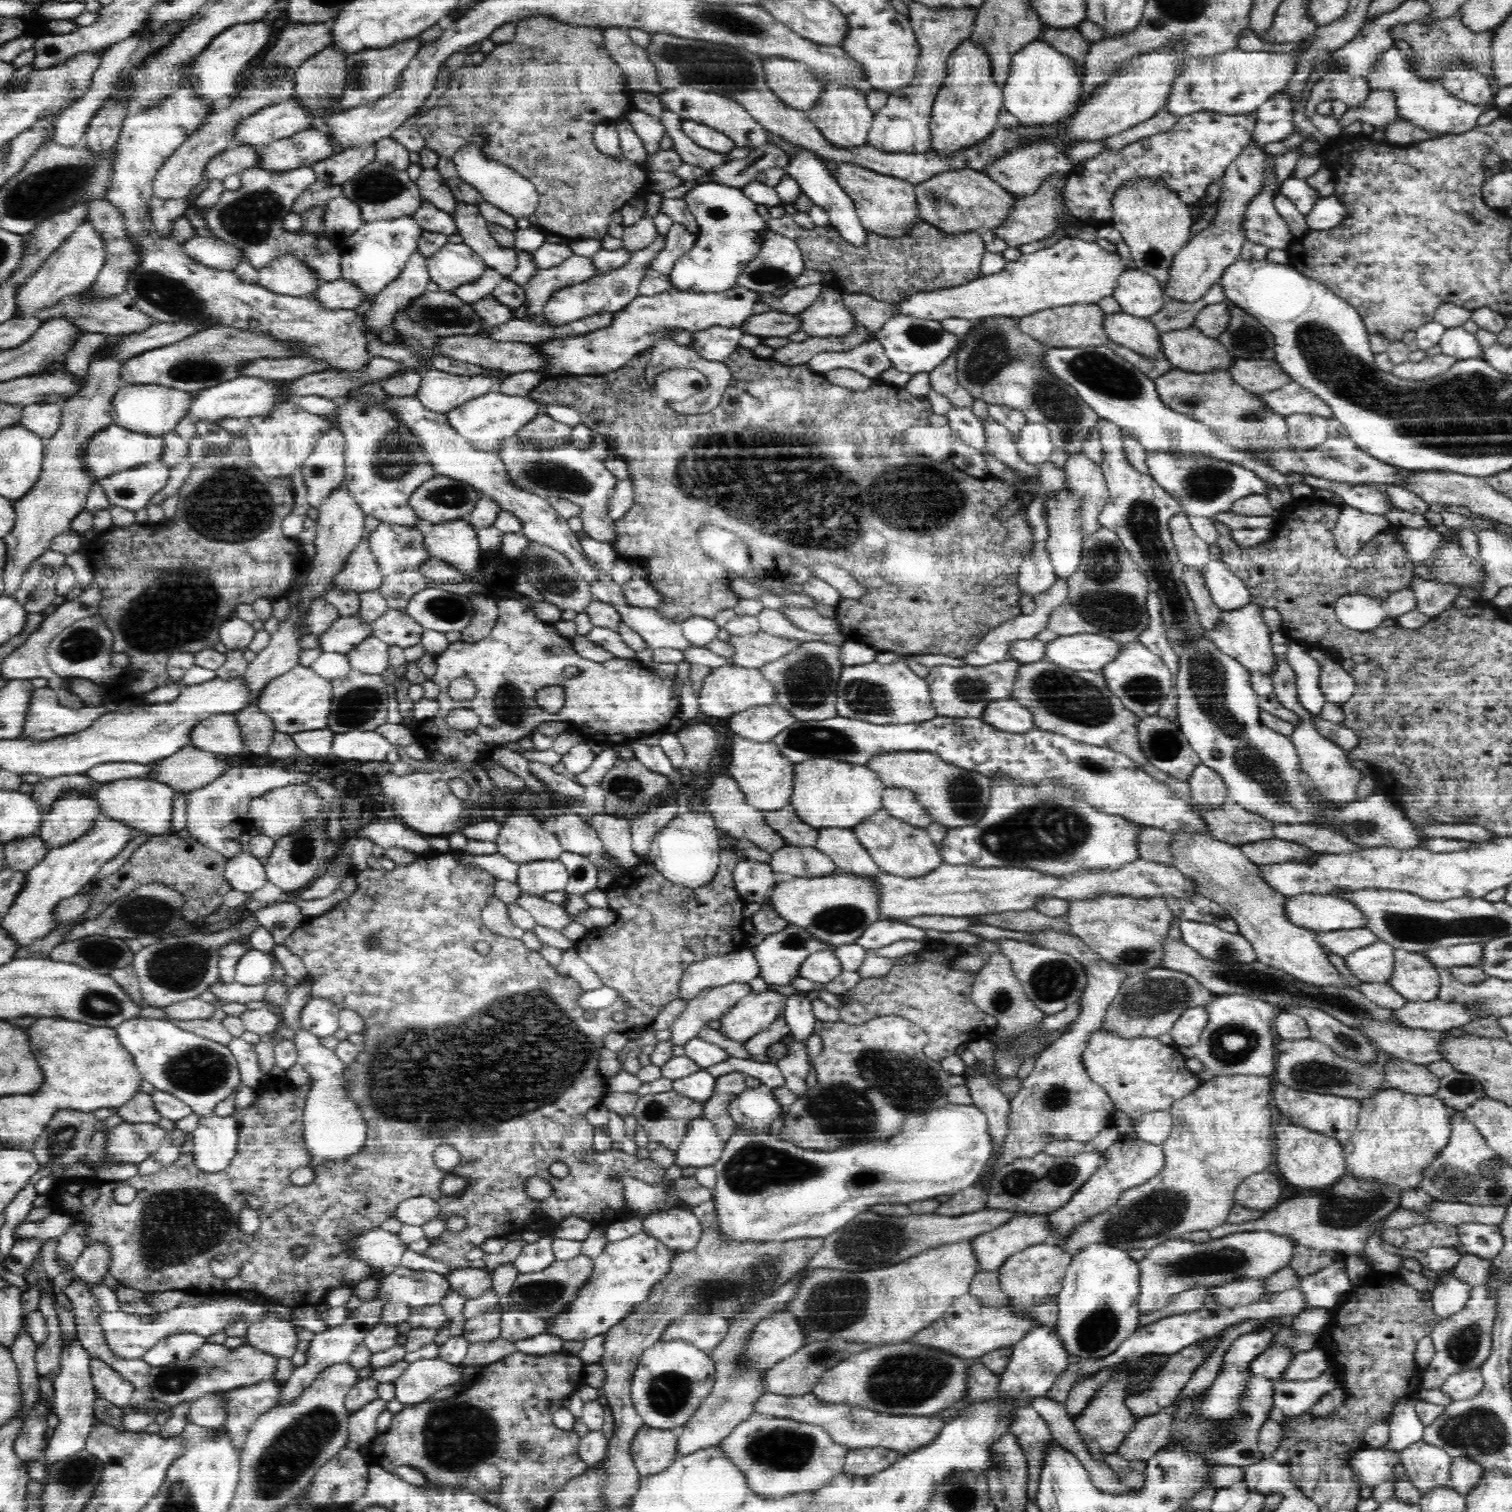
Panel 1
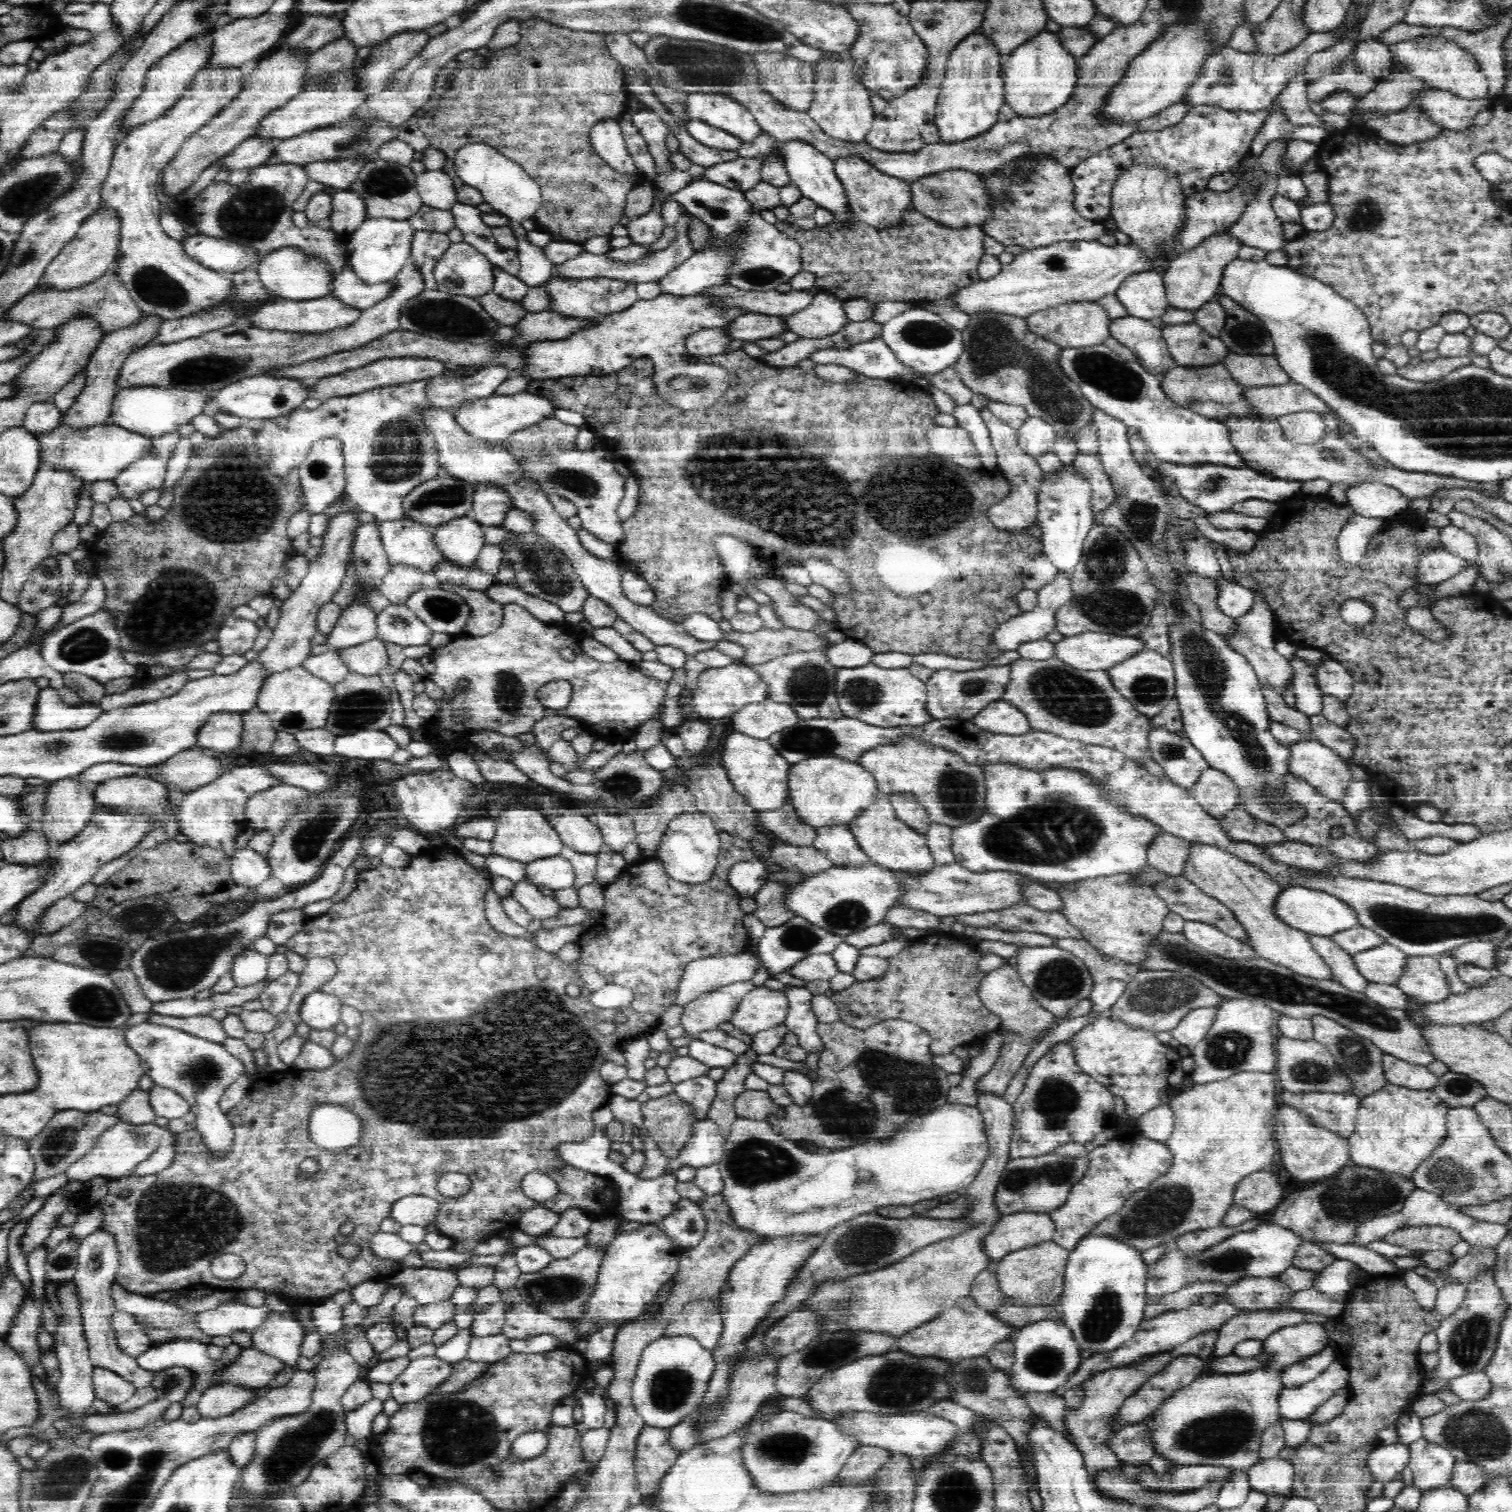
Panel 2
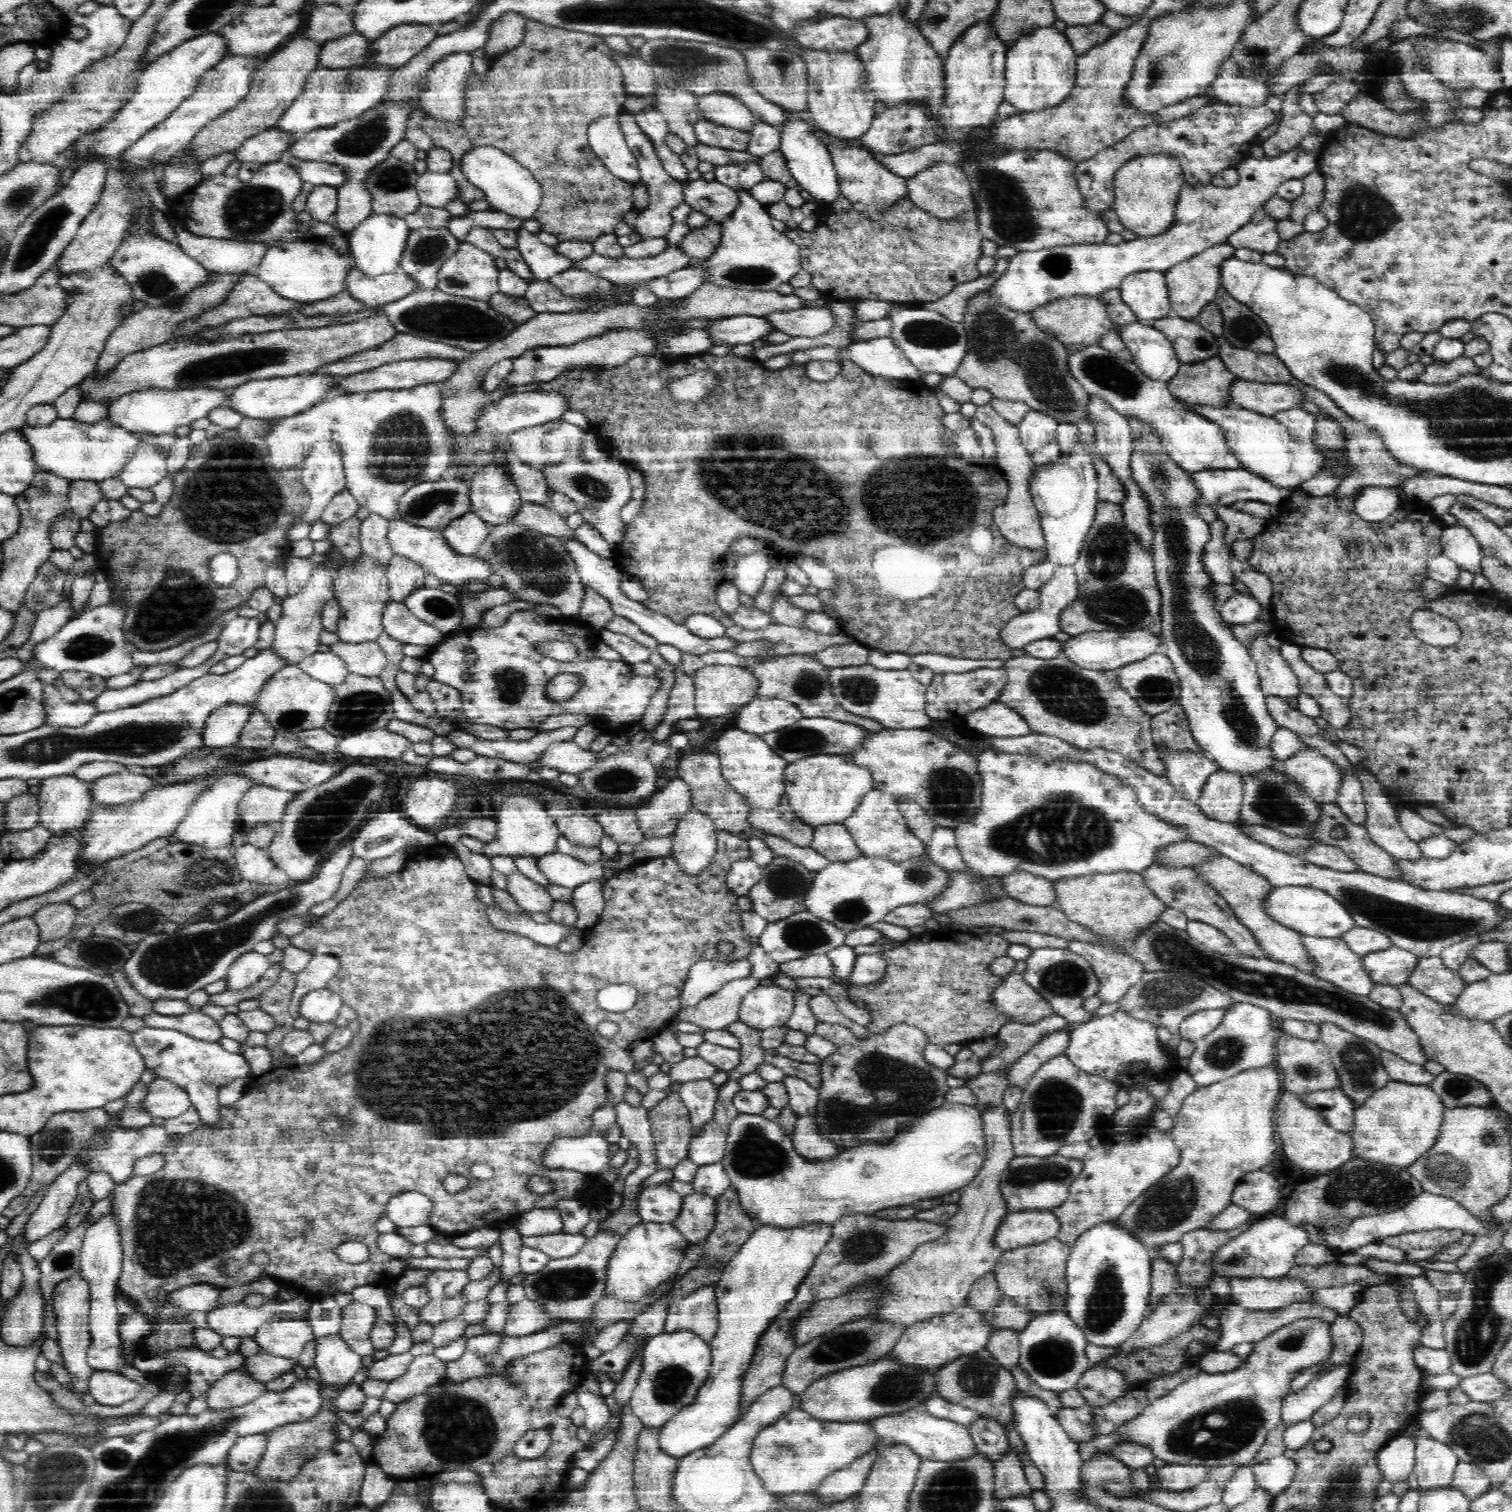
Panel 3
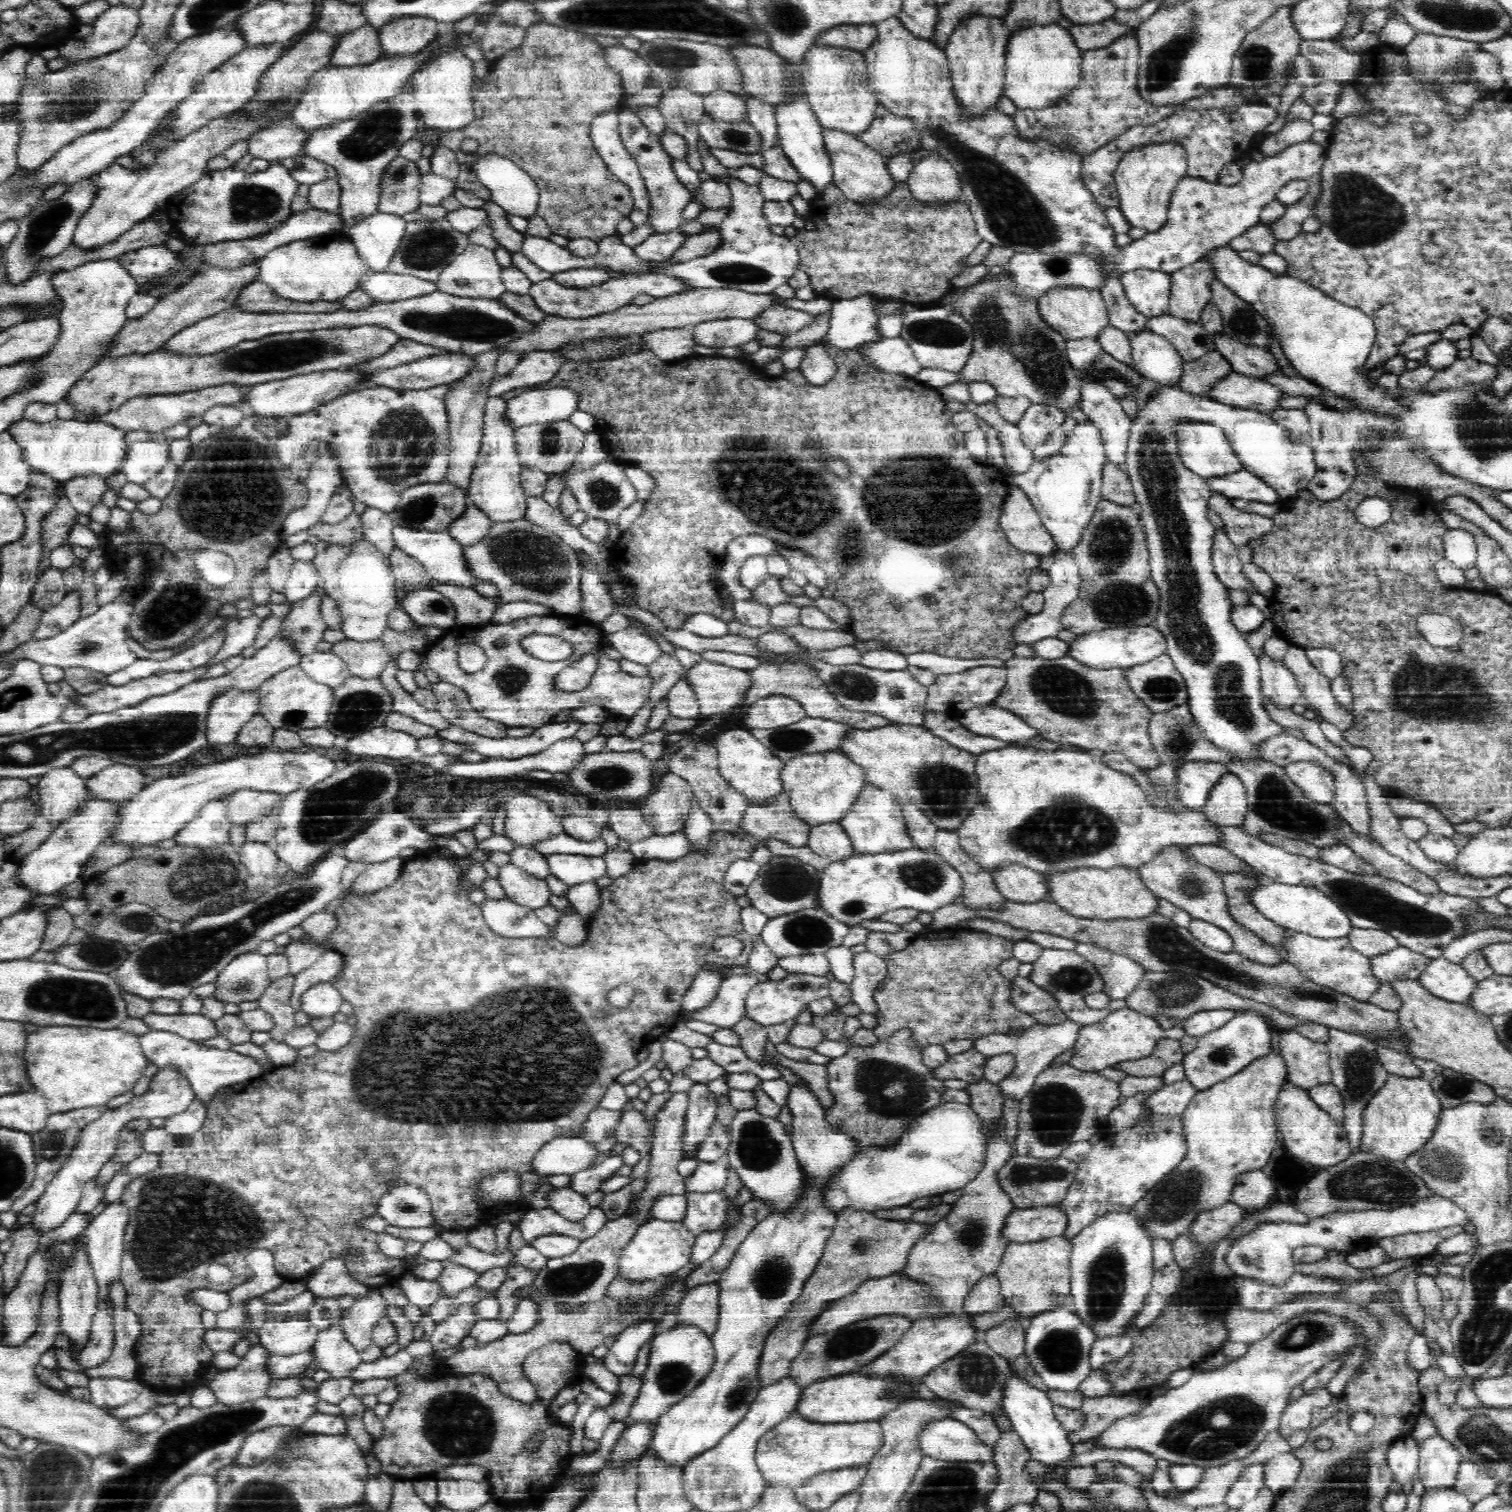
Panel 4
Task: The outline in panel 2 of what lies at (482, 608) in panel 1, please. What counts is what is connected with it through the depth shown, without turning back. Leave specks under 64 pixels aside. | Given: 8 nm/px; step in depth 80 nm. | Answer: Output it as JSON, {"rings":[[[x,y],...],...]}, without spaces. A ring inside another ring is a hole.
{"rings":[[[442,584],[441,589],[462,596],[471,608],[471,619],[462,630],[468,636],[486,636],[502,624],[503,606],[491,600],[485,592],[468,590],[454,584]]]}

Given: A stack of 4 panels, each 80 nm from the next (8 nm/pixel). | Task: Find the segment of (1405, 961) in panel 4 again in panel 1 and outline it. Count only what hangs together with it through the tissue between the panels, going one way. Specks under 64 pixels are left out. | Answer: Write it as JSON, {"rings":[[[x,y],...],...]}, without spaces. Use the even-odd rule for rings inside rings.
{"rings":[[[1379,940],[1369,947],[1359,948],[1350,954],[1347,954],[1344,959],[1347,969],[1355,974],[1361,982],[1387,982],[1393,973],[1394,947],[1387,942]]]}

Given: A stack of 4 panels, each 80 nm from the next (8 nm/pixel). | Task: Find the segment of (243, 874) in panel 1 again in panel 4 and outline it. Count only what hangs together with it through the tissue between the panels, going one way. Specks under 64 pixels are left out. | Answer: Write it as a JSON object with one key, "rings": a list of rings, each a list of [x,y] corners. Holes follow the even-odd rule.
{"rings":[[[246,842],[238,848],[240,860],[247,867],[248,874],[256,876],[262,874],[267,878],[274,876],[272,873],[278,866],[279,858],[270,843]]]}

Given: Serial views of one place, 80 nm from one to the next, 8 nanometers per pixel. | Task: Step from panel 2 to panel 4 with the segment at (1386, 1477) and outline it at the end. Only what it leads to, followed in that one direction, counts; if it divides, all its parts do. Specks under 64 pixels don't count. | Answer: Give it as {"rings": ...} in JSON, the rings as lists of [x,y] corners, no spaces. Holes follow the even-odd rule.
{"rings":[[[1411,1436],[1394,1441],[1386,1453],[1386,1464],[1392,1477],[1400,1485],[1417,1477],[1419,1465],[1419,1443]]]}

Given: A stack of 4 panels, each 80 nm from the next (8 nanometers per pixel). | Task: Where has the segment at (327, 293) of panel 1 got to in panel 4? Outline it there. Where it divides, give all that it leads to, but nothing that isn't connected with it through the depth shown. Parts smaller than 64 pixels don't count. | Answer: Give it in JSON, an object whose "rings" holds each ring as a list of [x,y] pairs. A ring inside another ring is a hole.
{"rings":[[[388,271],[370,272],[358,290],[364,291],[376,302],[395,301],[422,296],[438,290],[436,282],[428,282],[421,278],[392,274]]]}

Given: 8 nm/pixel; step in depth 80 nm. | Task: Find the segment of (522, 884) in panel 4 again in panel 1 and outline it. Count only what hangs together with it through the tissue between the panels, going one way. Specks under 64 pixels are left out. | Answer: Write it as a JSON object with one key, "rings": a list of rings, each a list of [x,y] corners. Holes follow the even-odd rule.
{"rings":[[[520,894],[516,903],[527,910],[537,924],[558,930],[561,933],[566,928],[566,924],[571,921],[564,907],[546,901],[544,897]]]}

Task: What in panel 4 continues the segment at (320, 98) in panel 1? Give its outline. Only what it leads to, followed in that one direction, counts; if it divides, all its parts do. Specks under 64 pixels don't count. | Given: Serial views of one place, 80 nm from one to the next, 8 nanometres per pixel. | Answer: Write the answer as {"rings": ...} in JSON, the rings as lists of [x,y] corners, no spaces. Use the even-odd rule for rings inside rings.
{"rings":[[[365,24],[342,36],[332,57],[332,66],[369,65],[383,57],[380,29]]]}

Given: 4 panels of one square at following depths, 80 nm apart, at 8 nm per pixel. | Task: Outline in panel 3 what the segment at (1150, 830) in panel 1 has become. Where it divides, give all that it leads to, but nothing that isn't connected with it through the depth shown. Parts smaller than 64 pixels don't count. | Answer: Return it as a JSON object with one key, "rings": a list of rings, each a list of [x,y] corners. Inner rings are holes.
{"rings":[[[1188,839],[1187,841],[1175,842],[1171,845],[1163,846],[1162,849],[1156,852],[1153,863],[1159,862],[1162,866],[1194,866],[1209,859],[1212,855],[1222,854],[1221,852],[1217,852],[1215,848]]]}

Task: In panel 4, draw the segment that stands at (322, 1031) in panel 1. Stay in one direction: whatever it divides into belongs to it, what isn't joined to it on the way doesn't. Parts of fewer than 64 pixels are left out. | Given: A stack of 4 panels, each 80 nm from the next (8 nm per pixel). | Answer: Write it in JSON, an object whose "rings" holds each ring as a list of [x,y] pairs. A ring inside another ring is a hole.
{"rings":[[[319,983],[305,991],[301,999],[301,1010],[311,1018],[333,1017],[345,1002],[332,983]]]}

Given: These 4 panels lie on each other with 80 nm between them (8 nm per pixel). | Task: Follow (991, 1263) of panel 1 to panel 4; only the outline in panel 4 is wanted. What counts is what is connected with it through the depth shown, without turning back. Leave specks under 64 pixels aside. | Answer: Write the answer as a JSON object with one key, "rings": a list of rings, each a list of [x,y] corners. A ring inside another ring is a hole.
{"rings":[[[1059,1205],[1015,1208],[1004,1228],[1007,1243],[1038,1242],[1067,1230],[1067,1213]]]}

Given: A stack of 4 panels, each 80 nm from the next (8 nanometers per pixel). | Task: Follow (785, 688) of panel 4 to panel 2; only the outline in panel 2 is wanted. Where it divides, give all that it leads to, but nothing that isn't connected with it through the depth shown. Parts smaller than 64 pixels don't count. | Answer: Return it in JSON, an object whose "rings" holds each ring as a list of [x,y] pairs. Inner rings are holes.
{"rings":[[[829,647],[784,654],[769,662],[751,667],[764,681],[768,698],[774,702],[788,703],[794,707],[800,718],[846,717],[843,711],[839,710],[835,692],[836,672],[839,668],[829,660]]]}

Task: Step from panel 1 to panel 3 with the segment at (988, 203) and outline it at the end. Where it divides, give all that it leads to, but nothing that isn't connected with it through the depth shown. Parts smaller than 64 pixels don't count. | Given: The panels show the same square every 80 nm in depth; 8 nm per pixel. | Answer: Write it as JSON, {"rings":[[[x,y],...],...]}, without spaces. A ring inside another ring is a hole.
{"rings":[[[947,162],[933,163],[932,166],[925,167],[925,170],[907,180],[908,198],[922,210],[930,211],[939,218],[956,218],[960,214],[976,218],[977,206],[972,197],[973,189],[968,178],[958,165]]]}

